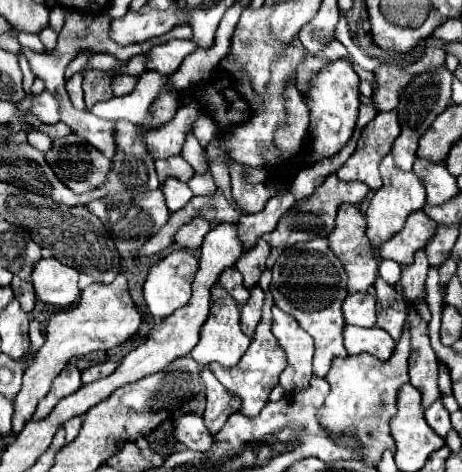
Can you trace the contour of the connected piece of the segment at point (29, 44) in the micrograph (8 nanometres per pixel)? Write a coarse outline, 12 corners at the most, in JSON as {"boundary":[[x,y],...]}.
{"boundary":[[34,32],[18,34],[24,48],[44,52],[44,44]]}

